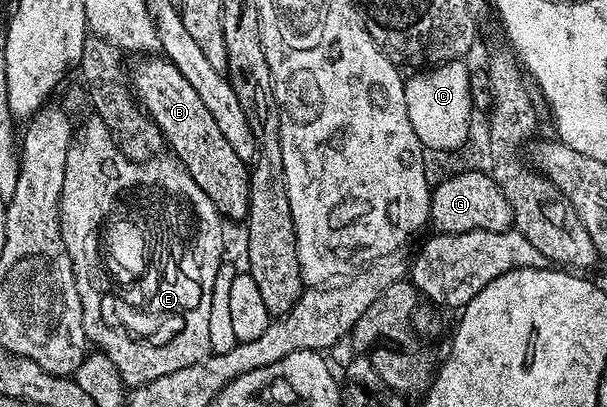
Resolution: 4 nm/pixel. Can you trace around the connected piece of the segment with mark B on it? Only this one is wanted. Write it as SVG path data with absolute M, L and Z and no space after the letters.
M143 56L138 60L140 62L136 64L135 71L133 69L130 71L129 85L135 95L135 101L147 111L151 121L155 122L162 132L164 143L169 147L170 153L179 159L179 163L189 172L189 176L193 176L197 188L201 188L201 192L205 192L205 196L213 200L213 204L224 219L246 219L249 212L249 184L251 183L248 163L243 162L241 156L237 156L237 152L233 152L225 136L221 136L213 115L205 108L201 96L197 96L193 84L189 84L189 80L185 80L185 76L177 72L172 62L168 62L162 56Z

